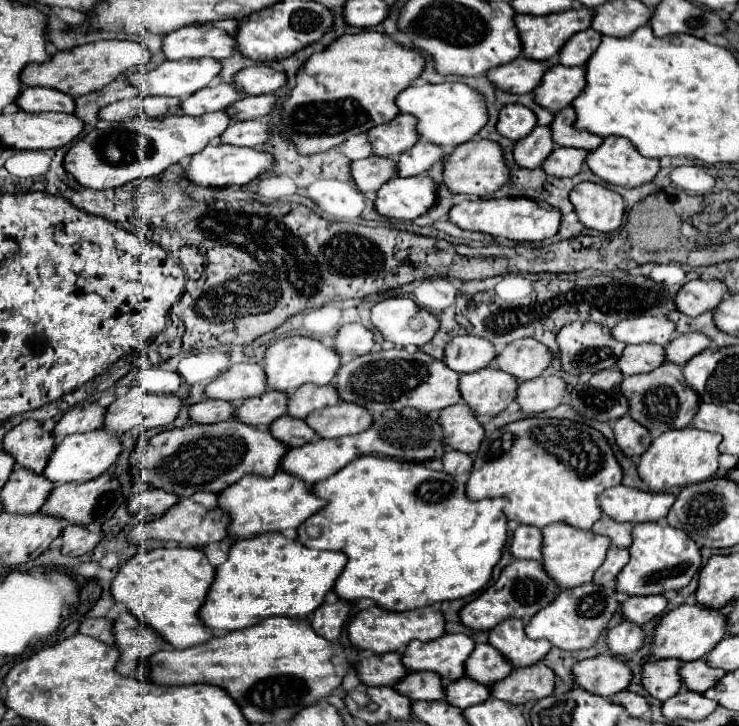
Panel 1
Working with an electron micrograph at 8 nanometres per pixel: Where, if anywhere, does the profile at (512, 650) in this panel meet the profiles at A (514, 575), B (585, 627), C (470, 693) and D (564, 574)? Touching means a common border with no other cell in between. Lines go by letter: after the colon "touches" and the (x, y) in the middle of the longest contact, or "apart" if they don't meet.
A: touches (507, 618)
B: touches (533, 638)
C: apart
D: apart

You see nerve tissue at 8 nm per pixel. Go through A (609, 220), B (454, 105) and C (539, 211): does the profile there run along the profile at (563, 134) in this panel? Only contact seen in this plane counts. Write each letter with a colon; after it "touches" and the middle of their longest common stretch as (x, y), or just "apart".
A: apart
B: apart
C: apart

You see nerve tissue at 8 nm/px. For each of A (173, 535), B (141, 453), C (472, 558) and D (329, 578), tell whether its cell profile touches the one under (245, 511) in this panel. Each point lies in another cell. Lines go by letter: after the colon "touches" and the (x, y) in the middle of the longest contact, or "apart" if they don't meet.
A: touches (225, 513)
B: touches (244, 477)
C: touches (317, 510)
D: touches (258, 535)

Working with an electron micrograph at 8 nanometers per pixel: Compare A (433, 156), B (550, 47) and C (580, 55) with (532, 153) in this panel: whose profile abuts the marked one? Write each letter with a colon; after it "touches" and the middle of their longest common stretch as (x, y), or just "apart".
A: apart
B: apart
C: apart

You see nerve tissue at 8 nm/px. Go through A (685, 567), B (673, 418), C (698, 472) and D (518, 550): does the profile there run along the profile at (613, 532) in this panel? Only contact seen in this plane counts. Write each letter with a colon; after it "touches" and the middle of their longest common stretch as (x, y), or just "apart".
A: touches (631, 536)
B: apart
C: apart
D: apart

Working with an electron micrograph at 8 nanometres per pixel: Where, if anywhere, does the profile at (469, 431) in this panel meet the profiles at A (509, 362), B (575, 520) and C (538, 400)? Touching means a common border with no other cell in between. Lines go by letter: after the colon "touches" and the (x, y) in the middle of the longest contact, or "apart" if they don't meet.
A: apart
B: touches (480, 445)
C: apart

